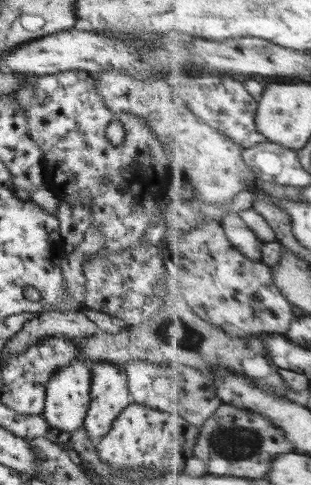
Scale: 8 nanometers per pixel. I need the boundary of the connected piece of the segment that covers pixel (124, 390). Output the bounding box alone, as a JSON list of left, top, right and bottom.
[81,361,133,442]

